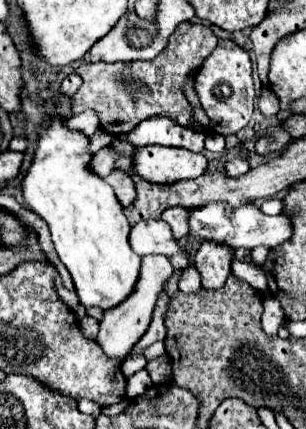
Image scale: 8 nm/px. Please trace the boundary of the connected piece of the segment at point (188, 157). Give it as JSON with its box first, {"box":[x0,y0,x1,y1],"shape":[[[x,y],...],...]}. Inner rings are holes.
{"box":[133,146,207,184],"shape":[[[143,146],[133,152],[135,174],[155,184],[171,184],[177,180],[199,178],[205,168],[207,158],[201,152],[163,146]]]}

